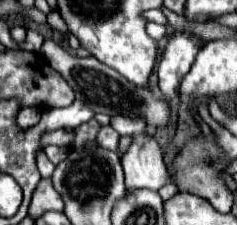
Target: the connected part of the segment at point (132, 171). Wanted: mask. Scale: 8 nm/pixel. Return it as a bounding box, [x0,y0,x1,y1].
[110,117,170,191]

